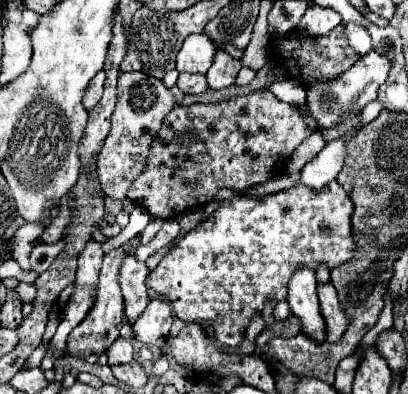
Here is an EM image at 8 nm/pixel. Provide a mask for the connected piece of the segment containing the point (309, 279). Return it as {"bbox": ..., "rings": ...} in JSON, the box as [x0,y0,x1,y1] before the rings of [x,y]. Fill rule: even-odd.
{"bbox":[289,265,325,341],"rings":[[[307,265],[295,269],[291,281],[289,281],[289,307],[291,311],[301,319],[303,327],[301,331],[313,337],[315,341],[323,341],[325,337],[325,321],[319,313],[319,301],[317,301],[317,281],[315,271]]]}

